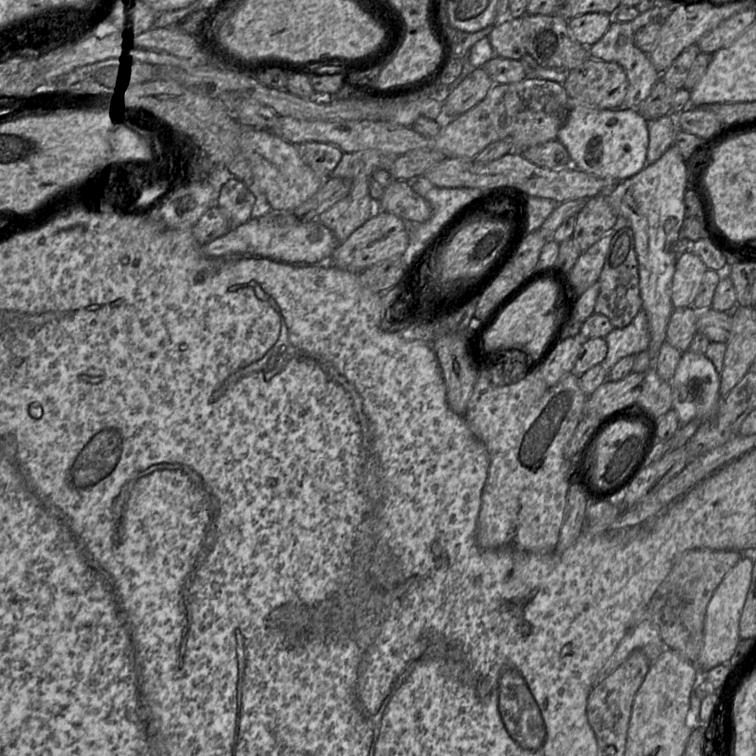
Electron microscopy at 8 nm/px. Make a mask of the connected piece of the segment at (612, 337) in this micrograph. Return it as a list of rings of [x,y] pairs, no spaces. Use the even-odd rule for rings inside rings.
[[[641,309],[628,326],[621,329],[614,328],[605,340],[608,349],[601,365],[609,373],[623,357],[635,356],[648,349],[650,333],[645,311]]]

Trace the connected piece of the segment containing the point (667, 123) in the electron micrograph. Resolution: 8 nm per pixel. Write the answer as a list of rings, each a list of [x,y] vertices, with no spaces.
[[[667,114],[658,119],[647,121],[648,148],[646,165],[656,162],[673,145],[679,128],[676,115]]]

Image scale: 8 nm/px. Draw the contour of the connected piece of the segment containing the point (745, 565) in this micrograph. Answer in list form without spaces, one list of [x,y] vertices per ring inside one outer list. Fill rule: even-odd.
[[[742,553],[743,557],[724,576],[707,605],[703,645],[696,663],[700,671],[708,671],[717,665],[728,663],[740,641],[740,616],[749,590],[754,565],[752,553]]]

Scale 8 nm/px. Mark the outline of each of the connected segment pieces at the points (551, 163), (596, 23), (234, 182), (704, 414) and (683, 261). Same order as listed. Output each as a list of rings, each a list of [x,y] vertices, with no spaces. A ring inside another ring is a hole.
[[[557,139],[534,145],[524,150],[521,155],[542,168],[560,169],[574,167],[571,164],[566,148]]]
[[[591,12],[568,20],[568,29],[575,41],[590,47],[608,30],[613,18],[610,14]]]
[[[231,177],[220,189],[217,206],[228,218],[231,229],[251,219],[255,196],[241,180]]]
[[[690,350],[682,353],[670,385],[672,408],[675,410],[681,425],[695,418],[708,419],[715,413],[720,397],[720,375],[714,364],[704,354],[693,353]]]
[[[690,250],[678,257],[671,287],[674,308],[693,306],[707,269],[699,256]]]

